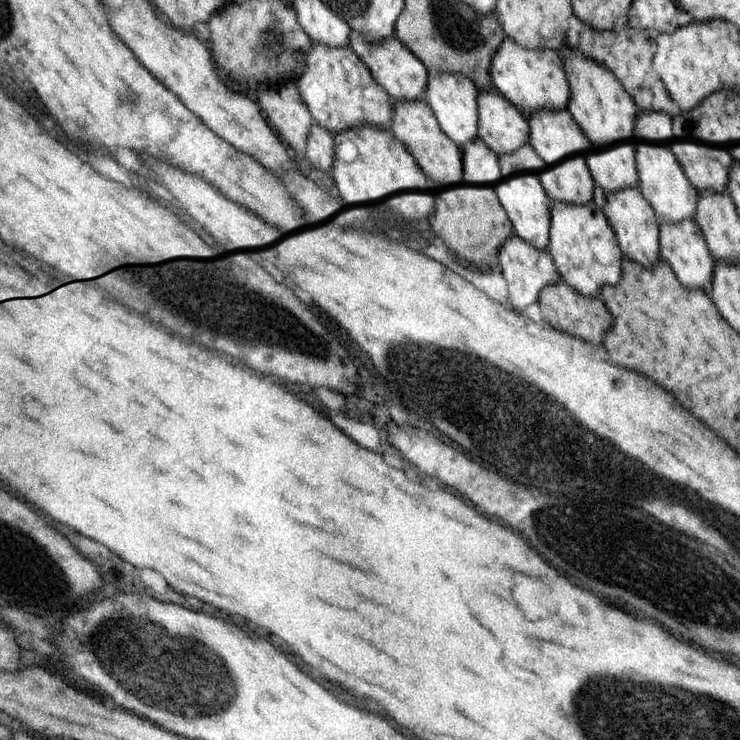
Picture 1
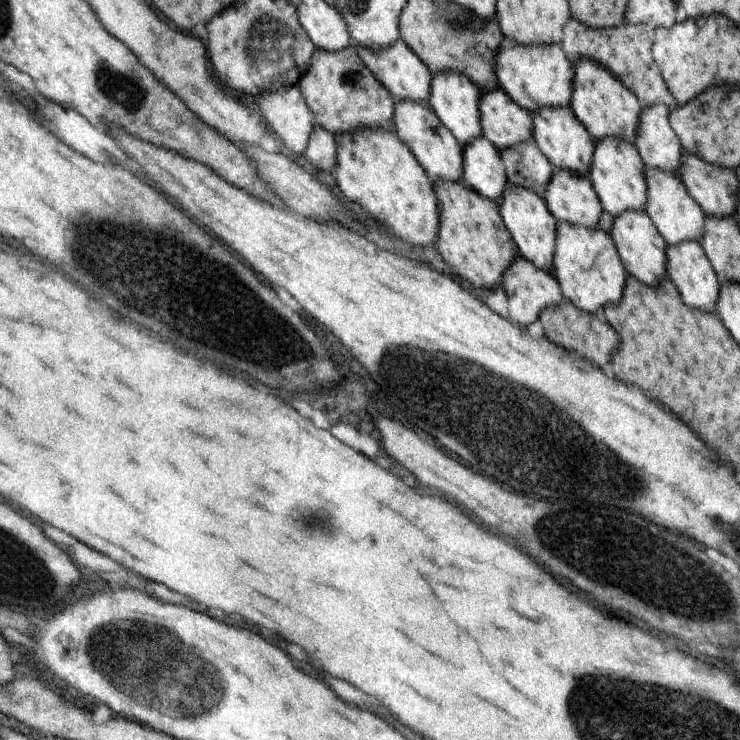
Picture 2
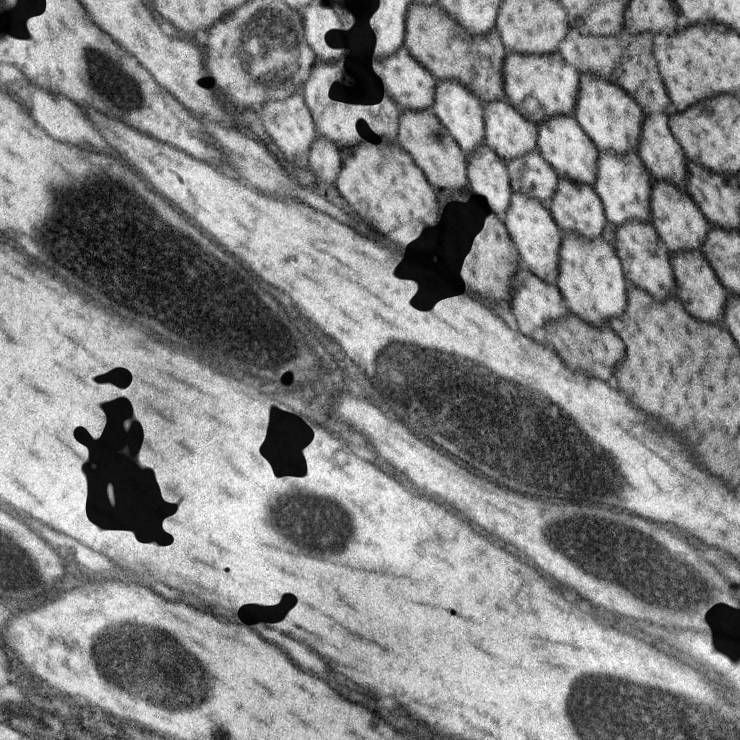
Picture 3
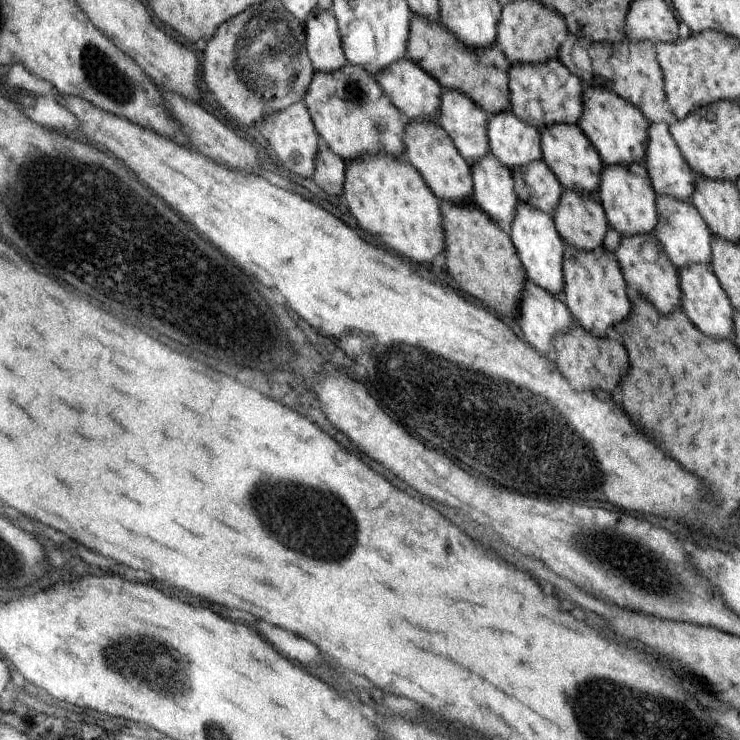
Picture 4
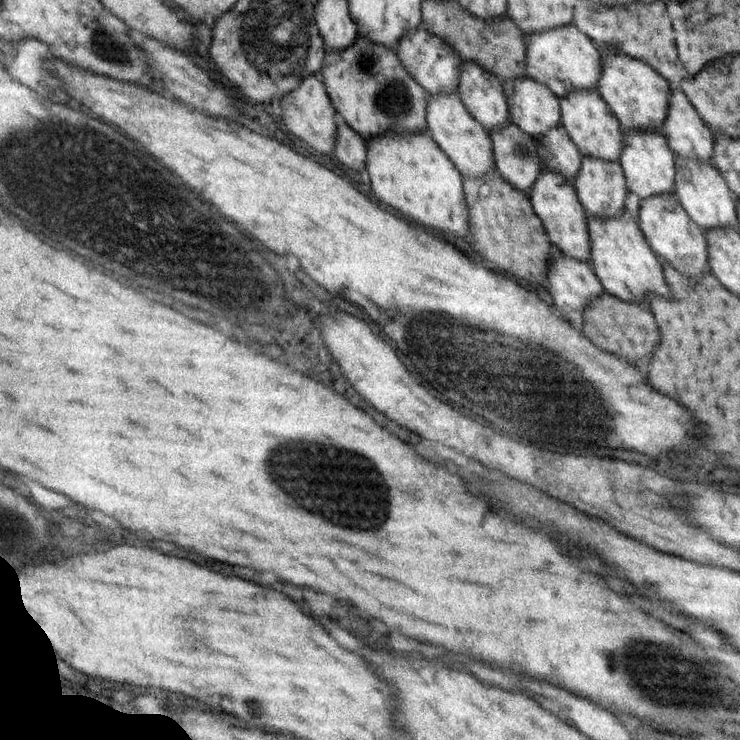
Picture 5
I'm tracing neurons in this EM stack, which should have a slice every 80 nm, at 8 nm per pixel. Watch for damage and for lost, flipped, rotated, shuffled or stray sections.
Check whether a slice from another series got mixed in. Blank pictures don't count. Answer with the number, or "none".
none

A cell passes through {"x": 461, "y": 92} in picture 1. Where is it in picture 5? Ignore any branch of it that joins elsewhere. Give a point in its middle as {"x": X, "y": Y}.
{"x": 486, "y": 96}

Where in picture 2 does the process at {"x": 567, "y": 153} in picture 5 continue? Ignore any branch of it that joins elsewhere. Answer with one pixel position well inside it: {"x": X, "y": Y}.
{"x": 527, "y": 168}

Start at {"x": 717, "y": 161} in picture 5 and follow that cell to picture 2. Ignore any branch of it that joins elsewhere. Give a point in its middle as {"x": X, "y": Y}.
{"x": 718, "y": 190}

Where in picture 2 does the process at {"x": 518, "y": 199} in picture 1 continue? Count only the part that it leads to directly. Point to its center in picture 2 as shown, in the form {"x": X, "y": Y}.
{"x": 535, "y": 230}

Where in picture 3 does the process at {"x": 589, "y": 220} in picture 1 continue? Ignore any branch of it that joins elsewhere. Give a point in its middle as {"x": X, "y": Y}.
{"x": 592, "y": 277}

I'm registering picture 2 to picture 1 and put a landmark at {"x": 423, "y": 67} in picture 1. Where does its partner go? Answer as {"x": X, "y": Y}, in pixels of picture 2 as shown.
{"x": 422, "y": 58}

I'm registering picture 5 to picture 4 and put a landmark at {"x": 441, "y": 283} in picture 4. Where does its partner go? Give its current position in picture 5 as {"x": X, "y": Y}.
{"x": 461, "y": 244}

